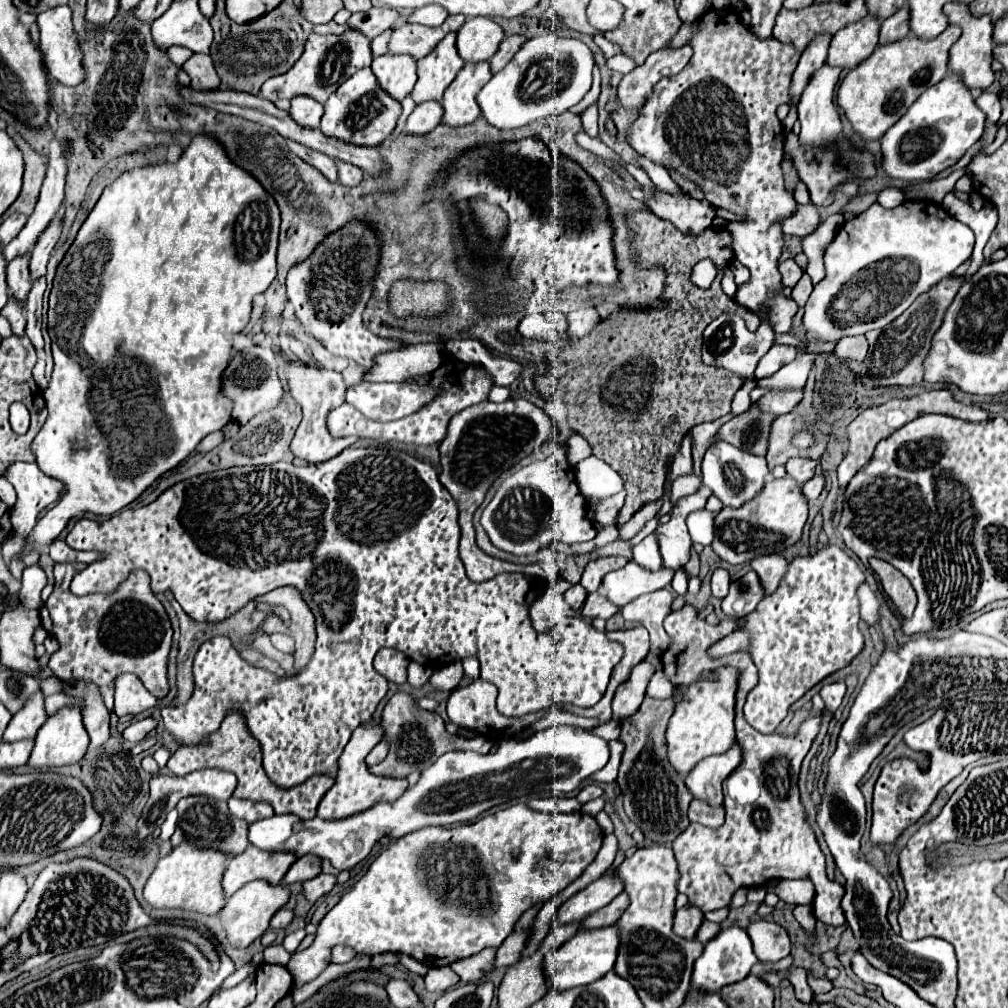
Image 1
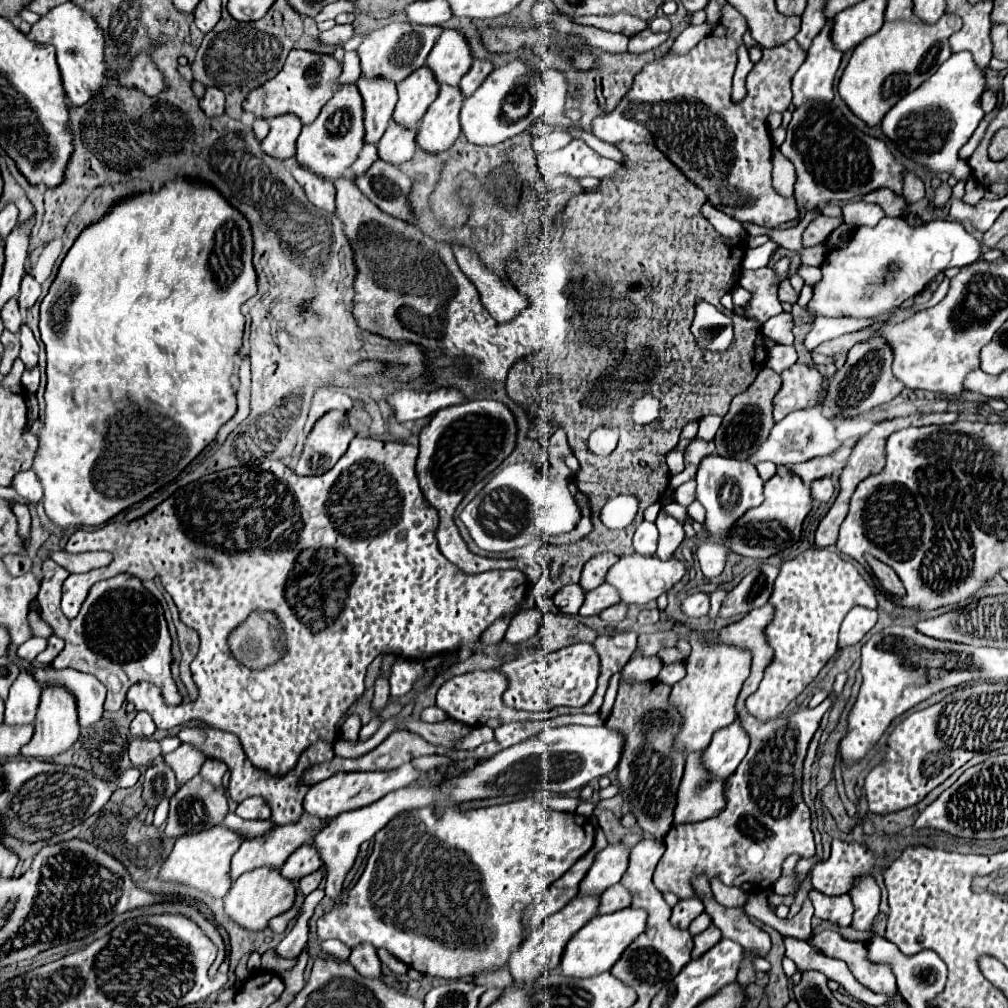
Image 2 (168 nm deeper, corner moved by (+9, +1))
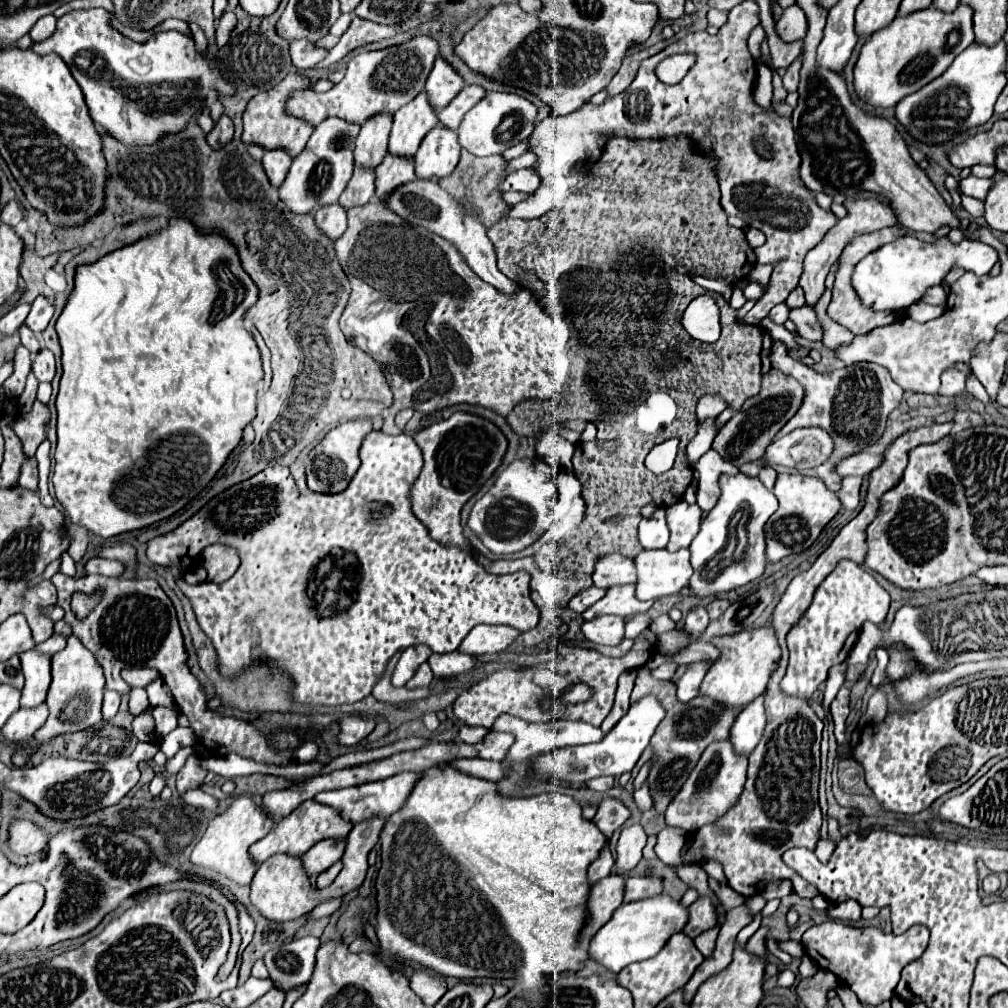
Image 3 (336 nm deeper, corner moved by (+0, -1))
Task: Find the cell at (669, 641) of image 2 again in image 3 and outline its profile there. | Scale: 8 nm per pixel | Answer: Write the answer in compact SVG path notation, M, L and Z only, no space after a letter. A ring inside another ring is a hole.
M770 624L754 630L744 630L732 638L716 638L716 646L722 650L720 660L716 660L700 688L702 696L714 698L716 702L726 702L728 706L746 706L766 690L772 672L780 662L780 646Z

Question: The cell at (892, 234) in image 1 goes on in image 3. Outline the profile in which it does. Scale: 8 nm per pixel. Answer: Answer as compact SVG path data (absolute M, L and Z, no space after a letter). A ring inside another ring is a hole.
M904 236L860 260L852 274L852 284L864 306L872 310L900 310L918 302L930 286L938 286L952 266L982 276L988 274L996 262L998 252L984 242L962 240L960 244L952 244L948 238L940 238L938 244L928 244L916 236Z

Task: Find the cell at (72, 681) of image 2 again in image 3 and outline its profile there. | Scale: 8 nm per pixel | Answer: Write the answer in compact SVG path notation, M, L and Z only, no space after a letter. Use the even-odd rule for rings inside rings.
M106 690L104 692L104 708L102 708L104 720L110 720L112 716L116 716L118 706L120 706L120 694L116 694L112 690Z

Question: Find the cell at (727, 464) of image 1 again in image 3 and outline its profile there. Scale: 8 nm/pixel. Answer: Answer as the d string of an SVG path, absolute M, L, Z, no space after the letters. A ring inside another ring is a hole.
M740 472L736 476L722 476L720 488L722 496L718 504L706 514L706 518L700 524L700 532L690 544L694 574L688 582L688 588L692 596L698 600L718 598L720 594L746 586L764 574L766 568L764 524L770 518L770 514L774 514L774 510L778 508L776 496L770 490L766 490L758 478L750 478ZM744 512L748 512L746 544L740 546L736 538L736 520Z

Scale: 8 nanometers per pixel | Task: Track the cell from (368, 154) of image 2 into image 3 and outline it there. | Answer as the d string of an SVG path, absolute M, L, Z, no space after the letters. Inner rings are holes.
M356 168L354 176L350 178L346 190L340 196L340 206L350 210L354 206L366 204L372 198L372 174L374 174L374 170Z

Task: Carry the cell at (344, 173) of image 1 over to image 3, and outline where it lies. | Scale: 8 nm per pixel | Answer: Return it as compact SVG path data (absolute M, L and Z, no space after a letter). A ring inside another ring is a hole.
M370 200L364 206L348 210L348 228L342 238L334 242L334 250L352 288L340 316L340 330L352 346L382 366L394 394L394 412L412 406L422 414L434 414L466 402L508 416L508 412L522 402L522 395L523 399L544 401L554 398L564 388L570 366L566 318L544 310L526 288L504 294L480 280L452 242L422 226L410 224L388 208L380 210L380 206Z

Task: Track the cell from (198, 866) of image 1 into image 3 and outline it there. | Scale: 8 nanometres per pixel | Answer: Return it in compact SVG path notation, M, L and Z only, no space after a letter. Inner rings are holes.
M248 794L236 796L222 814L216 814L210 820L202 840L192 850L192 862L198 866L214 868L238 884L250 884L258 866L252 860L248 848L260 838L264 838L272 830L272 826L274 820L266 814L266 810L260 804L256 804Z

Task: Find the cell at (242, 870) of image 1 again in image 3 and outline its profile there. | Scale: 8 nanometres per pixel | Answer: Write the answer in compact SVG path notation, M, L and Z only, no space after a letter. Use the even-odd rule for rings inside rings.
M306 800L302 802L290 816L282 818L272 830L270 834L266 834L262 840L258 840L252 848L250 854L252 858L262 864L264 860L268 860L272 854L292 854L292 856L302 856L308 848L312 848L316 842L326 840L326 838L346 838L348 830L352 828L348 820L340 818L340 810L336 808L328 808L324 804L318 804L314 800Z

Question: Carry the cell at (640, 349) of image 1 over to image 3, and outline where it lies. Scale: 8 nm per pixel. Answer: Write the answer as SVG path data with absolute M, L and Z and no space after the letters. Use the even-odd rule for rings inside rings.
M606 136L604 138L604 148L600 152L598 158L584 158L580 160L572 170L572 180L578 180L578 184L570 190L572 194L568 196L566 202L562 202L560 206L552 208L550 212L546 212L540 218L534 220L514 220L514 218L504 218L500 222L496 222L494 226L490 226L488 230L488 238L492 240L494 248L496 248L496 256L498 260L510 260L512 254L512 242L514 242L514 254L516 254L516 264L518 264L518 274L516 276L526 276L526 272L530 274L550 274L556 276L560 290L562 290L562 306L566 310L566 324L570 328L570 366L568 366L568 384L566 390L562 392L562 400L564 400L564 408L568 408L568 420L572 418L580 418L586 422L594 422L598 428L598 436L594 442L580 442L576 446L576 454L574 454L574 474L582 484L582 498L586 504L586 512L584 512L584 520L582 526L578 530L578 534L574 538L570 538L568 542L560 542L558 544L558 552L556 552L556 572L564 578L566 584L560 596L560 606L566 606L570 602L570 598L574 598L576 592L586 590L592 586L592 570L596 560L602 554L610 554L610 552L622 552L630 558L636 558L642 552L642 546L638 542L638 522L640 522L640 508L648 502L654 502L656 506L672 506L678 500L682 500L684 490L688 488L688 484L692 482L692 466L686 460L686 444L696 436L696 402L702 394L720 394L730 408L738 410L748 398L756 396L760 392L760 384L762 384L762 344L766 338L766 330L758 328L758 326L744 326L742 322L736 320L736 312L730 308L730 304L716 292L708 292L704 288L700 288L698 284L692 282L692 274L702 274L706 278L712 280L724 280L728 284L732 284L730 278L720 278L720 276L746 276L750 272L750 258L756 260L754 250L750 248L744 230L732 228L726 224L726 212L720 206L720 188L718 188L718 178L716 178L716 156L706 154L702 150L696 150L696 142L688 136L670 136L670 138L658 138L658 140L644 140L644 138L620 138L620 136ZM680 162L692 162L692 170L680 170ZM700 294L710 294L716 304L720 306L720 320L722 320L722 334L714 344L706 344L700 340L694 340L688 336L688 332L682 328L680 324L680 314L686 310L686 306ZM668 438L678 438L680 440L680 448L678 448L678 456L674 462L674 468L668 470L662 476L654 476L650 470L646 470L644 466L644 458L646 454L660 442L668 440ZM602 440L616 440L618 448L614 452L606 452L598 446L598 442Z

